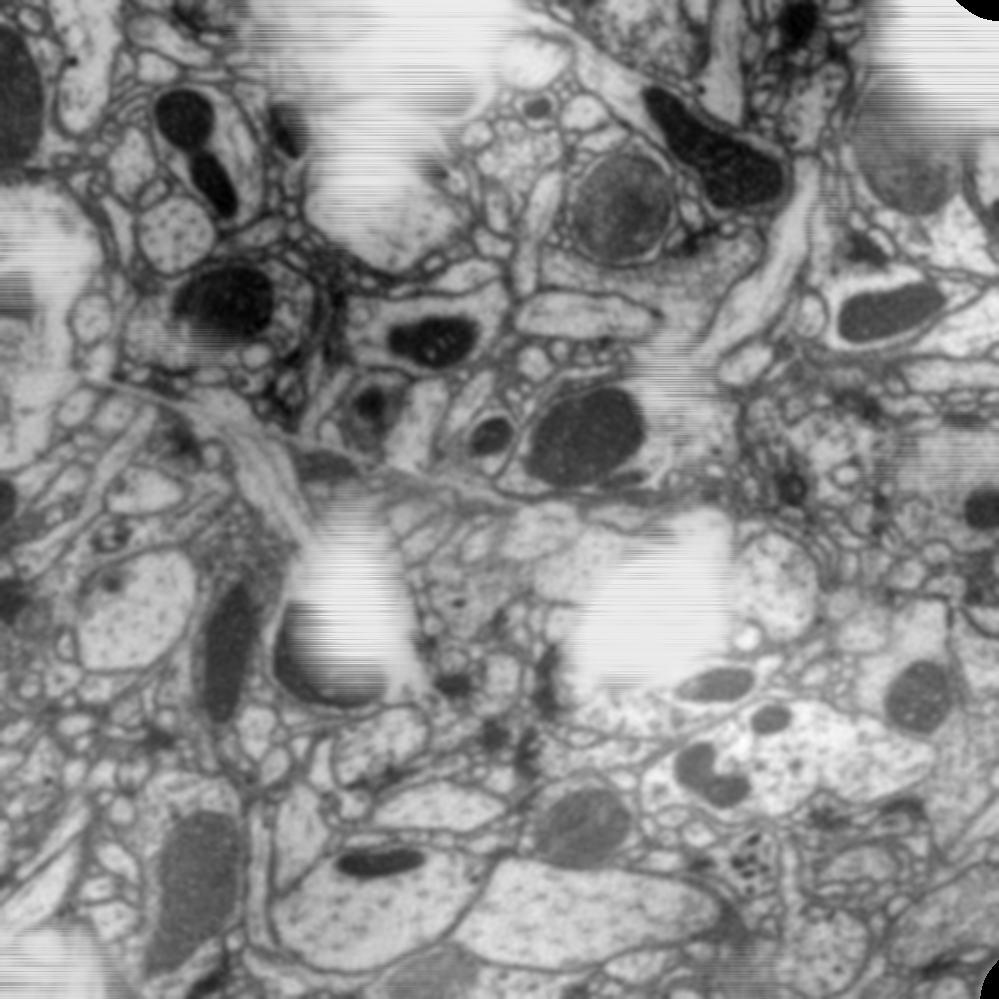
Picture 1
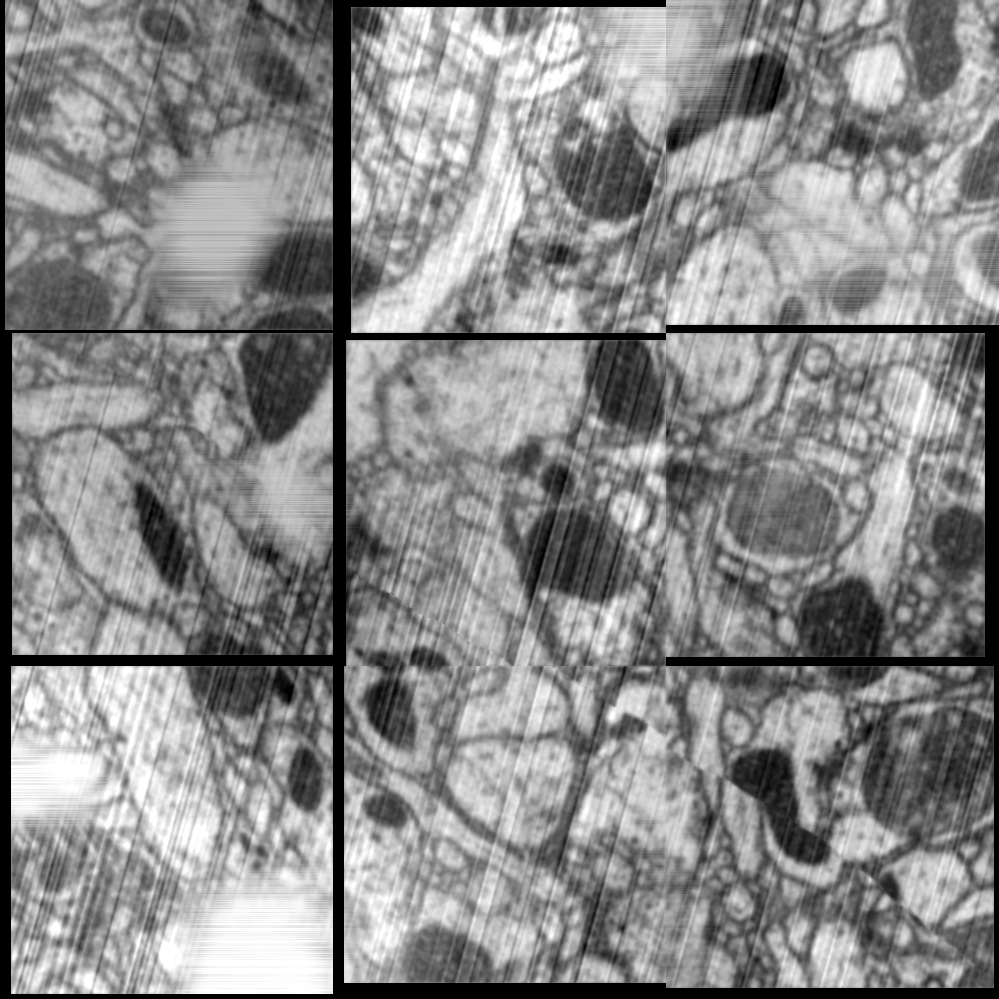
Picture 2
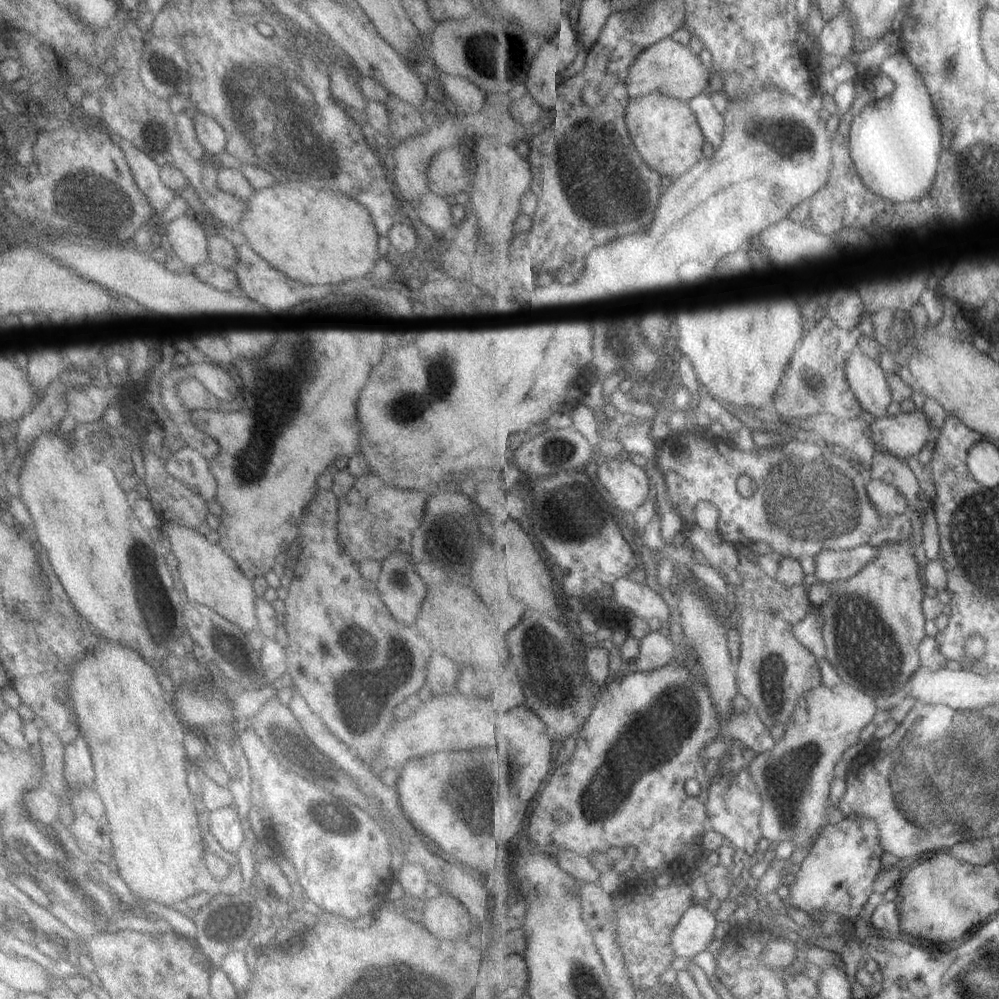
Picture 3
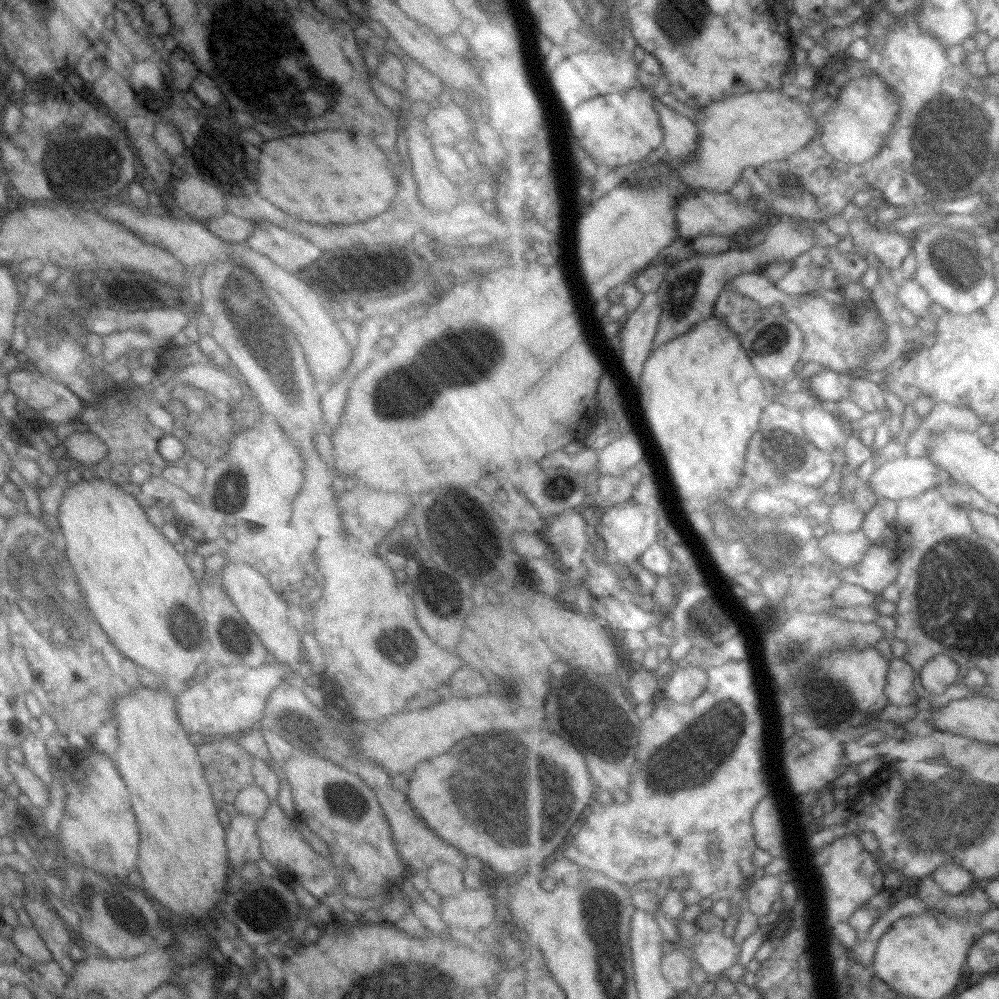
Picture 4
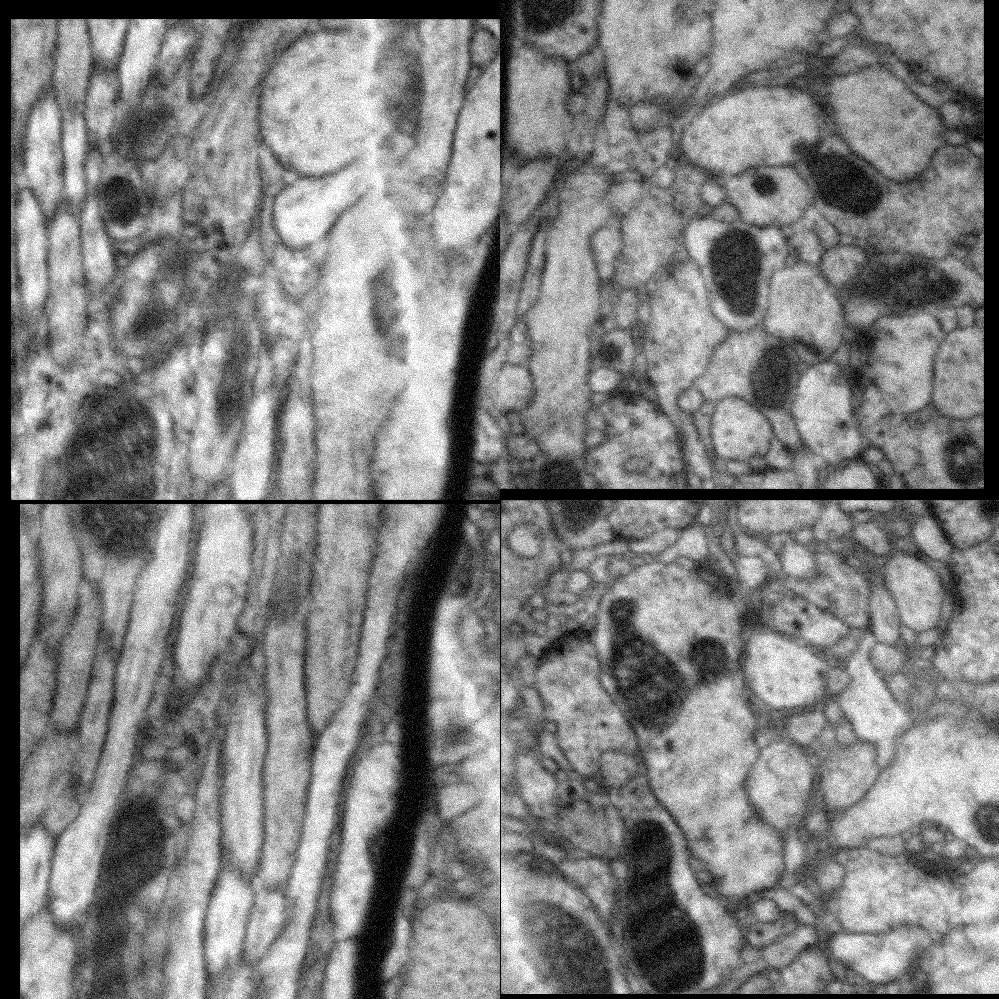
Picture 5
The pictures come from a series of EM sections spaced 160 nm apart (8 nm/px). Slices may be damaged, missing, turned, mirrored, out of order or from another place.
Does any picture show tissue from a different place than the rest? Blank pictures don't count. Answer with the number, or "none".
5

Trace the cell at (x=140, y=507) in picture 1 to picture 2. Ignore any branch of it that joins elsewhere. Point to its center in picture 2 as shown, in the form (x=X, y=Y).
(x=418, y=145)

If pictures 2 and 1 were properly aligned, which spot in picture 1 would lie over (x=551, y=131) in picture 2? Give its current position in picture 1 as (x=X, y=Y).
(x=164, y=349)

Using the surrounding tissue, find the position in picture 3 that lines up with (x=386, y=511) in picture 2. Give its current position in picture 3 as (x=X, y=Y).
(x=385, y=508)

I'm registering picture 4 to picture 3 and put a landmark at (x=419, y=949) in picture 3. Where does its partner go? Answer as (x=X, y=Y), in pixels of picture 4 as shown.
(x=449, y=938)

